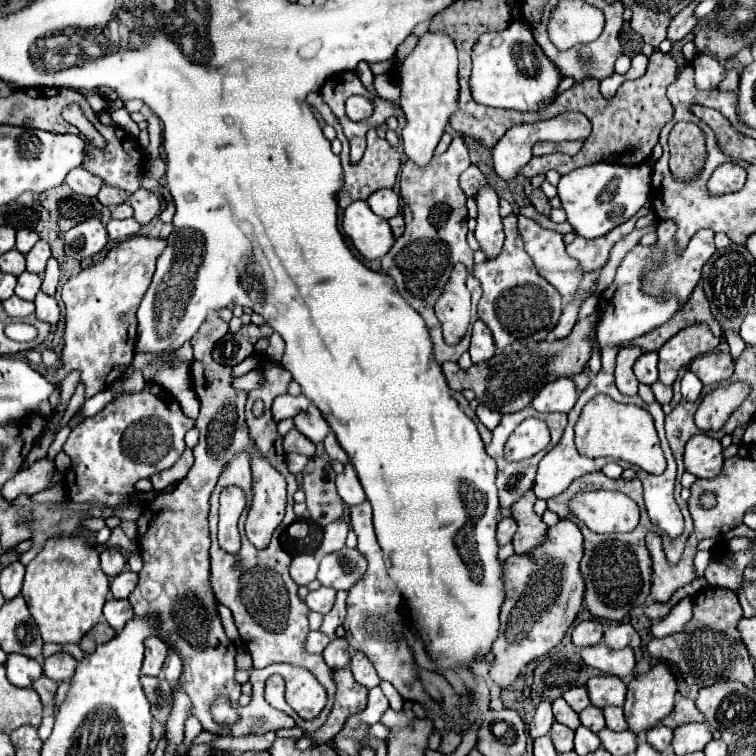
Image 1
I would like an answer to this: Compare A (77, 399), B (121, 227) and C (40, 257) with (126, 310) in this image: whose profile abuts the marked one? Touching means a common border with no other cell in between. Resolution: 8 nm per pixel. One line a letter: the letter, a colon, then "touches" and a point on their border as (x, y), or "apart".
A: touches (84, 389)
B: touches (127, 238)
C: apart

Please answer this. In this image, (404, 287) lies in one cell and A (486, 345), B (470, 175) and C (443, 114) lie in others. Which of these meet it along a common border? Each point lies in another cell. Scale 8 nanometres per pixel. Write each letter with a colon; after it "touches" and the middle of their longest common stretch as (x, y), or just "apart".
A: touches (470, 333)
B: touches (459, 181)
C: touches (417, 164)

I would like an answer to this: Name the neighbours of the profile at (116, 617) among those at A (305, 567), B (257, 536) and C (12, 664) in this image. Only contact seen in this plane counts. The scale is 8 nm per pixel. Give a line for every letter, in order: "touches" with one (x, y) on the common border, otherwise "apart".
A: apart
B: touches (131, 606)
C: apart

